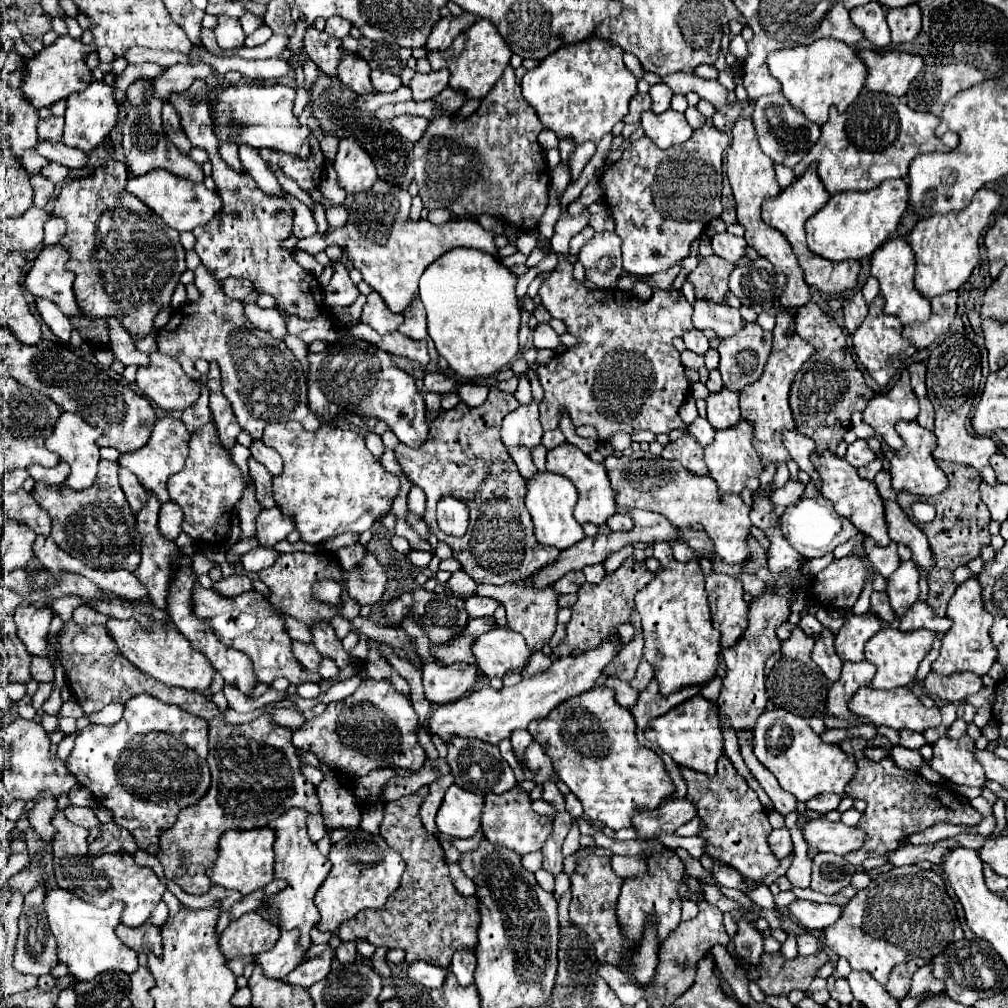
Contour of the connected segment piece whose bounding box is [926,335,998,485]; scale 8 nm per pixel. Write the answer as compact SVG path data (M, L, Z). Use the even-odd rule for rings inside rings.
M952 335L952 337L946 337L930 353L926 369L928 369L926 387L928 387L928 397L936 411L934 433L938 439L938 447L934 449L932 455L942 461L970 465L980 473L980 477L988 485L994 485L996 477L988 461L994 453L998 453L998 445L990 437L980 437L980 435L976 437L968 433L968 417L970 417L974 395L978 393L978 385L980 385L980 351L964 335Z

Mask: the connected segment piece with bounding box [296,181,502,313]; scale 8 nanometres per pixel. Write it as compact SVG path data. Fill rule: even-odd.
M378 181L374 189L370 189L368 193L350 197L348 207L358 207L358 209L350 209L346 227L342 229L330 227L326 235L316 233L308 239L302 239L296 243L296 251L306 251L310 255L316 255L332 243L346 245L348 257L354 263L354 267L362 273L362 279L384 299L390 311L398 311L398 313L408 309L412 299L418 297L420 275L440 255L456 247L468 247L490 253L498 261L502 259L494 245L494 235L486 231L480 223L454 221L454 223L444 223L440 227L432 225L430 221L412 223L408 219L410 205L412 205L412 197L408 195L406 189Z

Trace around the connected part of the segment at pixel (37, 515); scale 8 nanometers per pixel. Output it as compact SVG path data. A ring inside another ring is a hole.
M24 489L4 497L4 515L28 525L36 535L50 535L50 517Z

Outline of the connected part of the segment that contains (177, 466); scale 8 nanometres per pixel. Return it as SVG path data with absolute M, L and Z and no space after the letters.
M162 417L162 419L156 421L152 437L148 439L148 443L142 449L134 451L134 453L120 453L118 465L124 467L124 469L130 469L138 477L138 481L142 483L142 487L146 491L154 493L160 503L166 503L168 501L166 481L168 481L170 475L174 475L182 469L182 465L188 457L188 439L190 439L190 433L186 431L186 427L180 419Z

